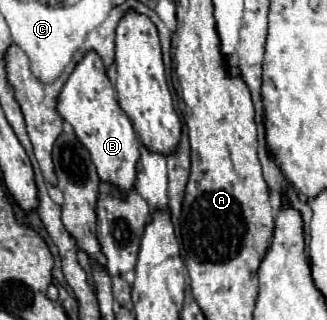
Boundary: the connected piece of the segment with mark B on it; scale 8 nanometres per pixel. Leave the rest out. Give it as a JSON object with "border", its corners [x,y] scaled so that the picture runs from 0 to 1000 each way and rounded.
{"border":[[[272,156],[211,231],[174,306],[174,350],[223,394],[235,431],[272,469],[303,556],[358,575],[370,600],[394,594],[413,575],[413,513],[425,500],[431,444],[407,406],[394,363],[370,344],[346,263],[327,244],[321,200],[291,156]]]}

